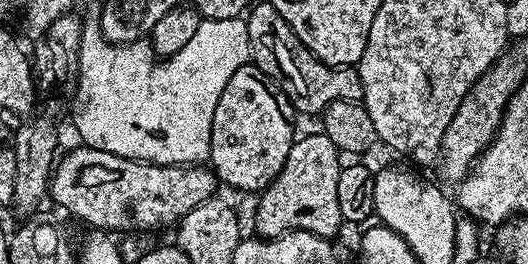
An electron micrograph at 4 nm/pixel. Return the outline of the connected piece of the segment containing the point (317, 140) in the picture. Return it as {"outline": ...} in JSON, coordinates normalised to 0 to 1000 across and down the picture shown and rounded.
{"outline":[[[610,500],[583,508],[578,523],[563,519],[549,561],[549,591],[542,591],[542,621],[534,652],[491,739],[492,769],[485,780],[485,871],[491,898],[506,909],[544,886],[547,871],[583,871],[612,902],[634,905],[648,860],[648,830],[640,803],[640,667],[648,625],[648,587],[634,545]]]}

